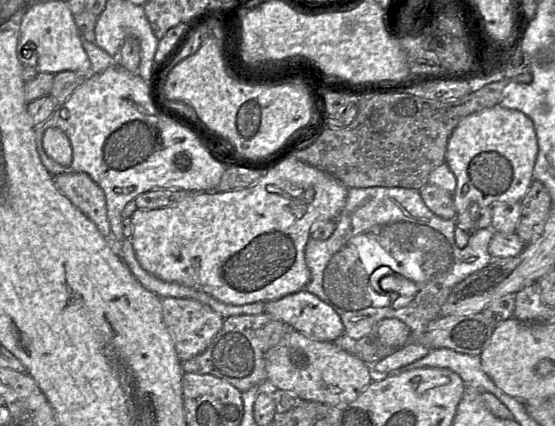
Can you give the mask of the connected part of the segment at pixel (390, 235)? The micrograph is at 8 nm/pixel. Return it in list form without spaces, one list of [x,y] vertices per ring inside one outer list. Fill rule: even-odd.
[[[374,186],[374,187],[365,187],[365,188],[349,188],[348,195],[346,199],[345,206],[343,207],[342,211],[338,216],[338,222],[336,229],[332,233],[332,235],[326,240],[317,240],[309,238],[306,247],[305,247],[305,263],[310,270],[310,280],[305,286],[304,289],[315,294],[324,302],[328,303],[333,309],[339,314],[343,325],[345,327],[344,336],[358,340],[364,336],[368,336],[373,334],[374,328],[376,324],[385,318],[398,318],[402,322],[404,322],[415,336],[420,336],[423,331],[426,329],[427,325],[440,317],[441,307],[447,300],[450,291],[452,288],[467,278],[469,275],[479,271],[480,269],[484,268],[492,259],[488,251],[488,245],[493,237],[493,229],[491,227],[478,229],[472,232],[469,236],[468,242],[464,247],[459,247],[456,243],[455,239],[455,228],[456,228],[456,221],[455,219],[443,219],[433,213],[423,201],[419,190],[413,188],[403,188],[403,187],[382,187],[382,186]],[[380,266],[388,266],[394,272],[398,273],[406,280],[409,281],[410,288],[410,295],[411,297],[398,297],[398,294],[394,292],[385,292],[383,291],[378,284],[372,283],[371,277],[374,271]]]

